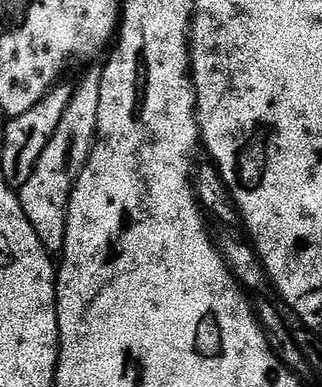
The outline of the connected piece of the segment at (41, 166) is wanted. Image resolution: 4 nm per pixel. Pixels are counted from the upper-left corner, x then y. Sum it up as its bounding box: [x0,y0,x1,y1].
[17,69,101,256]

